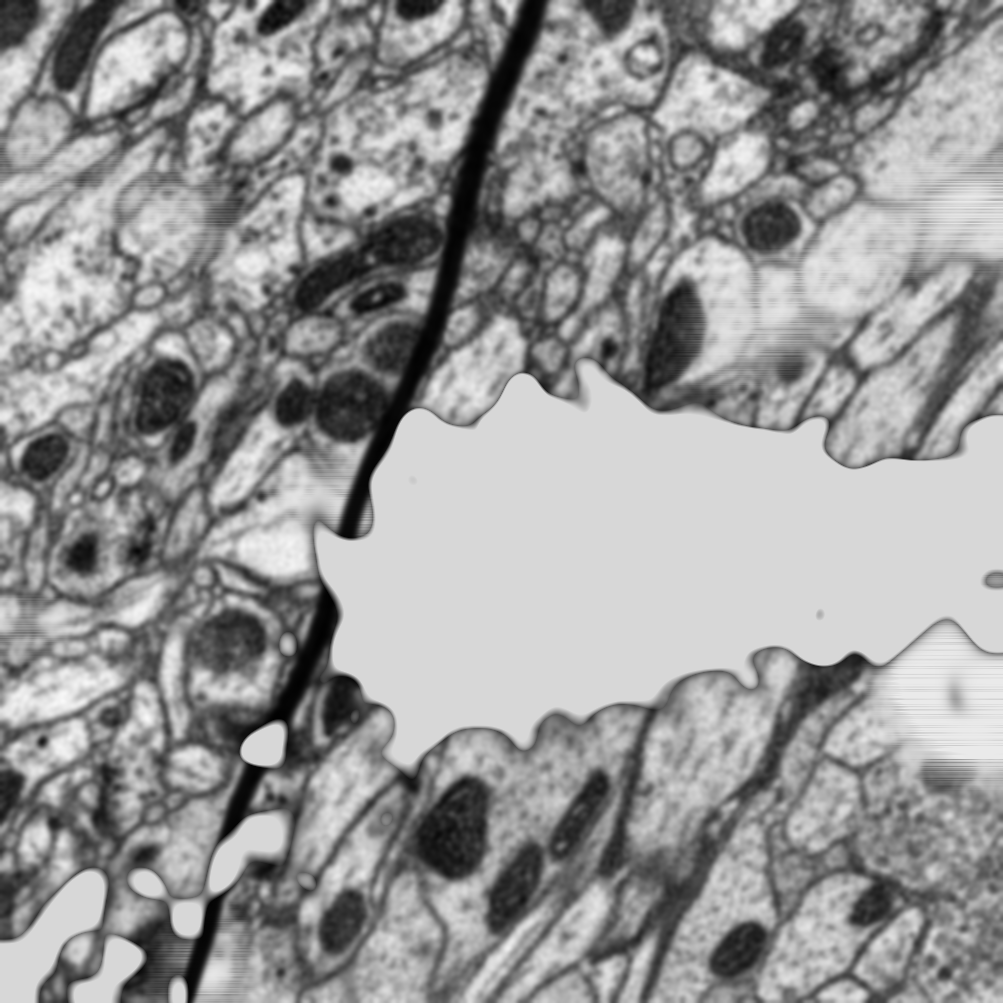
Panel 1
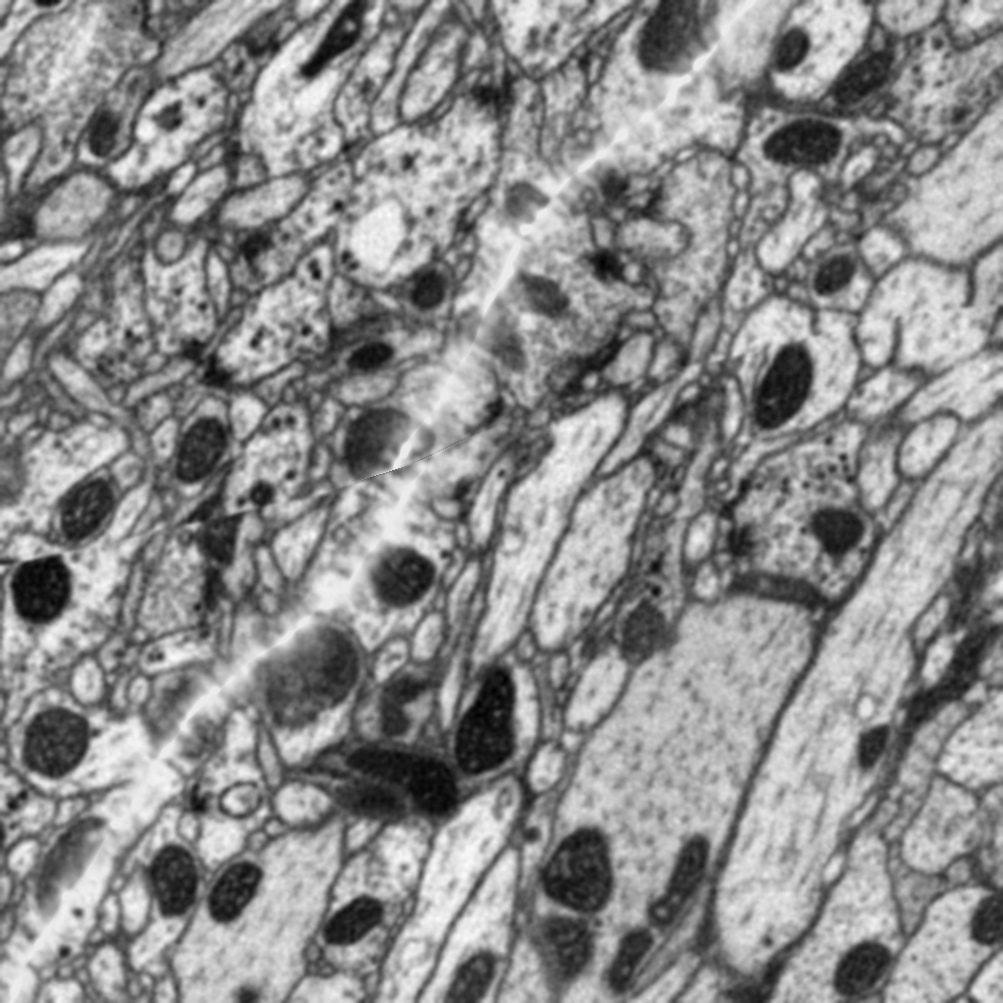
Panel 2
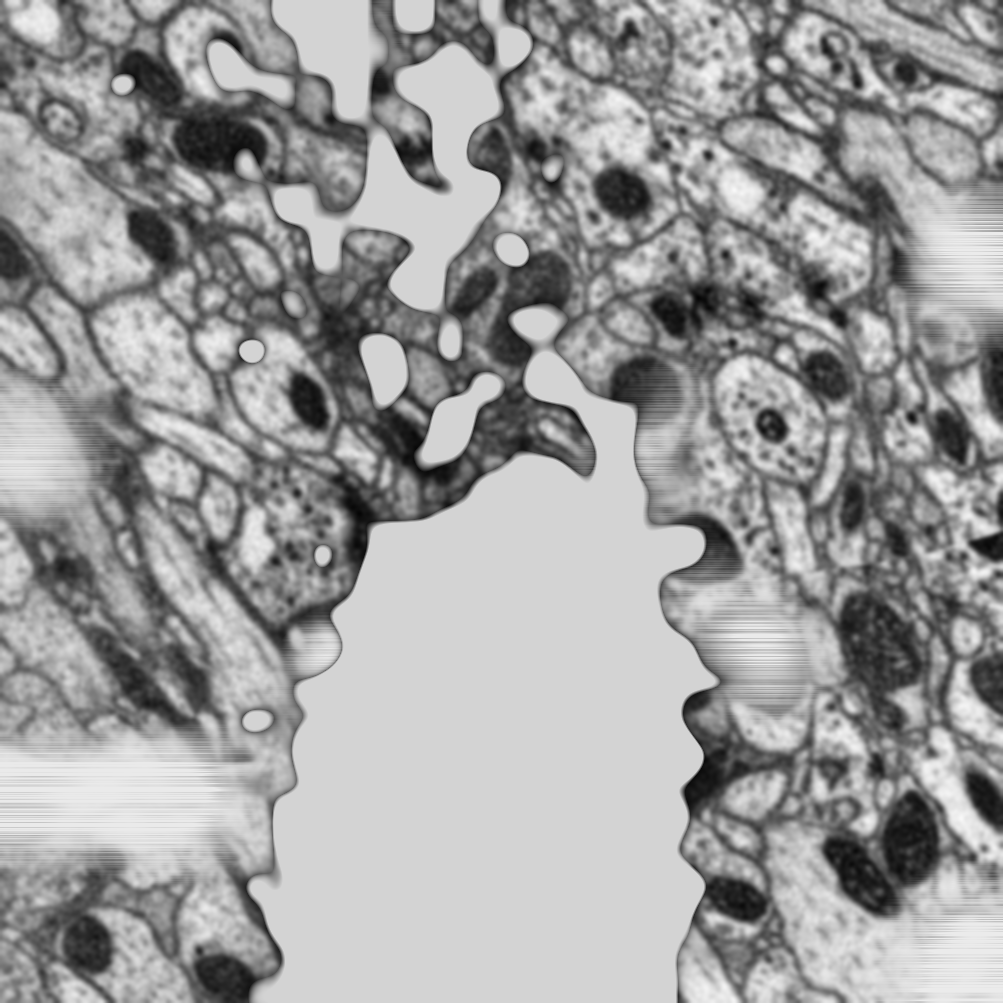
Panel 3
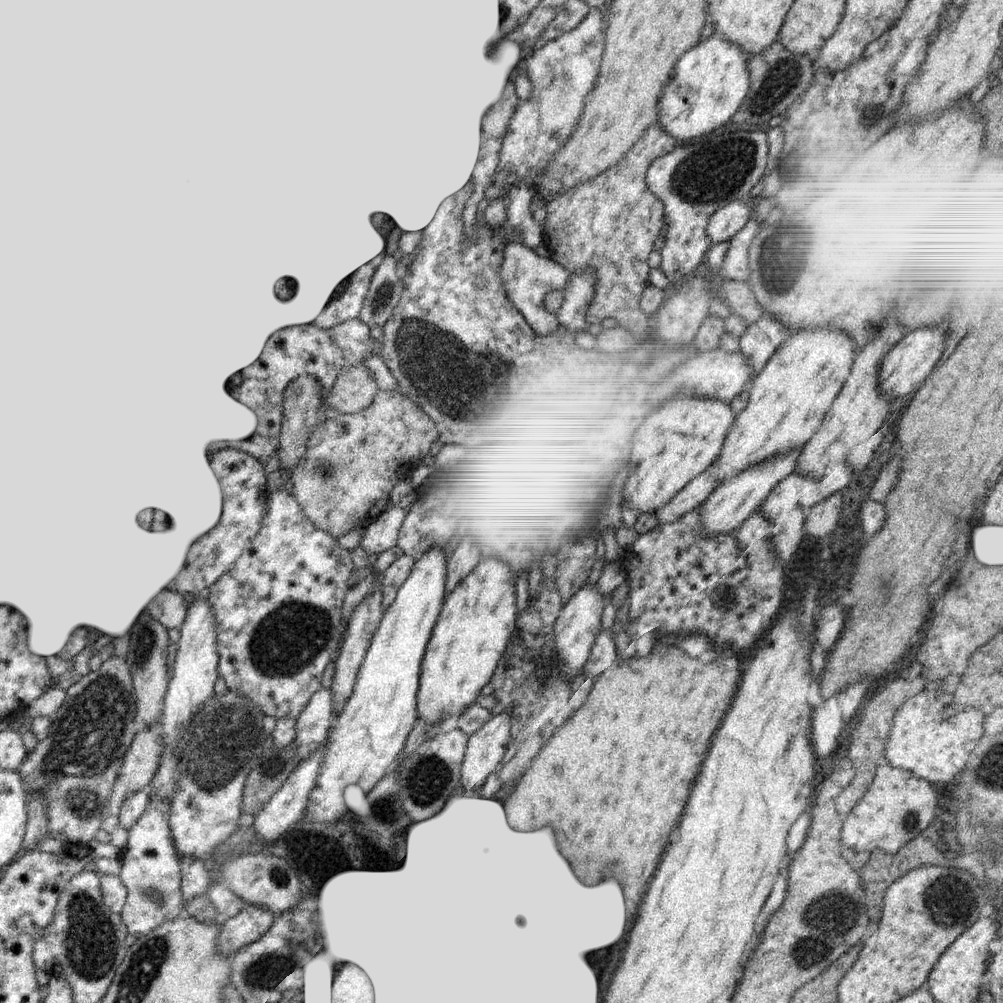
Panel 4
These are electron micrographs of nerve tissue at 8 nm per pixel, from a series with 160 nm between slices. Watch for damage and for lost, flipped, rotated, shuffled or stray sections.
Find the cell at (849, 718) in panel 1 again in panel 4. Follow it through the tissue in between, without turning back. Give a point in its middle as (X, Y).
(936, 748)

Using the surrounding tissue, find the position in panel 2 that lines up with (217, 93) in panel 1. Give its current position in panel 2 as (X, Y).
(253, 145)

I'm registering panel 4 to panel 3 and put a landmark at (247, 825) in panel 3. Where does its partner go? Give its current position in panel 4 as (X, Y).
(767, 806)

